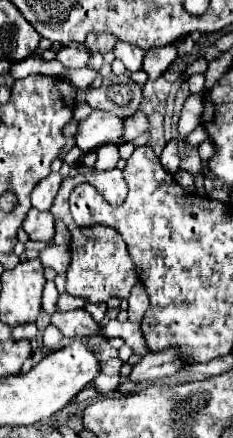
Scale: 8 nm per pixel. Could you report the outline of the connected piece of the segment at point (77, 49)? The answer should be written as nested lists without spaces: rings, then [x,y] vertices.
[[[68,45],[56,53],[56,59],[68,69],[80,69],[88,65],[90,51],[84,45]]]

